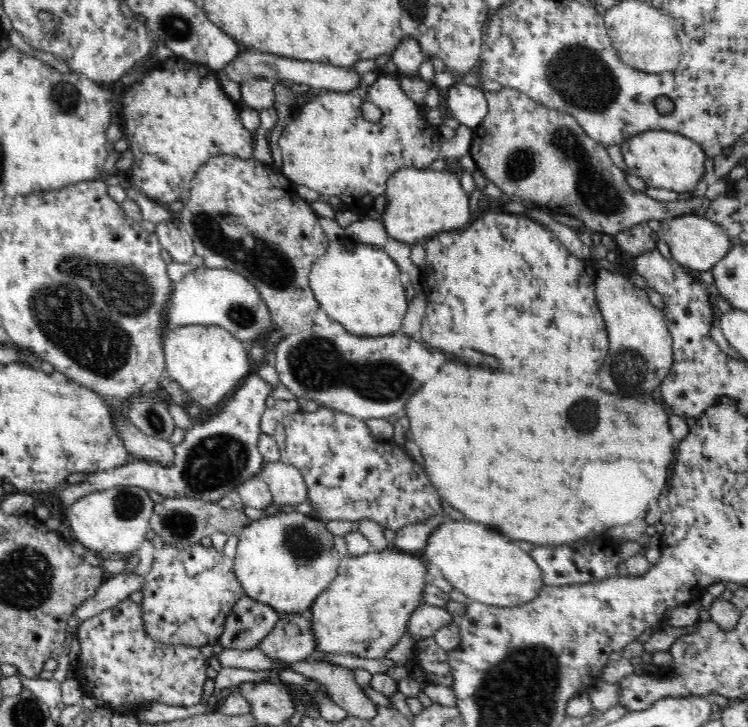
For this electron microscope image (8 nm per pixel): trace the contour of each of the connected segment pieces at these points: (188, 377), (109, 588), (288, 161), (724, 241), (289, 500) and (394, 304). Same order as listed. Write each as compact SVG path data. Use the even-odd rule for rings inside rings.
M186 326L167 328L163 335L165 374L178 383L201 408L214 410L229 401L234 391L250 375L245 342L232 336L221 326Z
M134 573L111 574L100 585L96 594L80 604L73 615L78 618L79 623L96 617L107 609L114 608L115 604L128 598L132 592L140 591L144 581L143 576L134 575Z
M379 71L377 79L373 84L360 84L356 88L350 90L350 92L320 92L313 101L308 101L301 109L293 108L292 120L290 124L286 126L279 140L279 148L283 158L283 167L281 171L294 185L302 184L302 186L308 186L308 188L316 190L320 195L322 194L329 197L338 196L343 204L343 208L352 211L354 214L367 214L367 211L371 210L374 200L376 200L378 196L385 196L386 184L394 172L407 168L428 169L430 163L438 159L438 152L440 152L440 150L438 150L438 146L436 146L436 142L434 142L436 134L436 129L429 126L419 105L417 105L414 100L410 99L406 93L404 93L404 90L402 90L400 77L390 77ZM364 102L372 102L372 104L376 104L376 106L382 110L382 116L378 122L369 122L364 119L362 115L362 104L364 104Z
M680 215L679 217L662 219L660 222L661 228L657 234L669 246L672 259L692 272L711 270L719 260L728 254L732 246L726 230L705 216Z
M282 461L265 463L258 476L266 482L276 505L298 506L308 500L303 475L291 464Z
M344 235L315 260L308 283L320 309L332 320L340 322L352 335L373 337L400 332L408 310L402 279L399 266L386 252Z

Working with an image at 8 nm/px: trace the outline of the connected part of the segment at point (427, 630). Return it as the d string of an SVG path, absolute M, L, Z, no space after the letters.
M422 604L411 615L407 629L414 640L433 638L435 632L456 619L443 607Z

